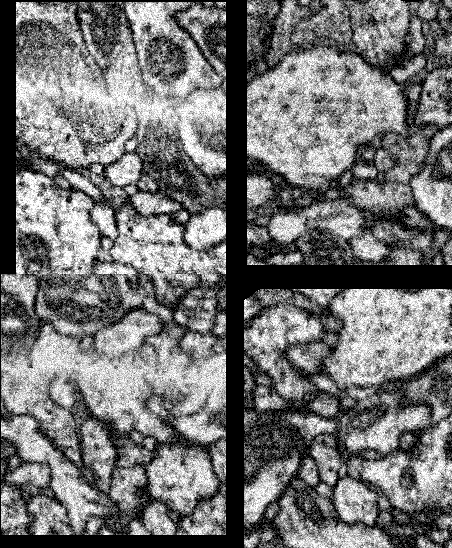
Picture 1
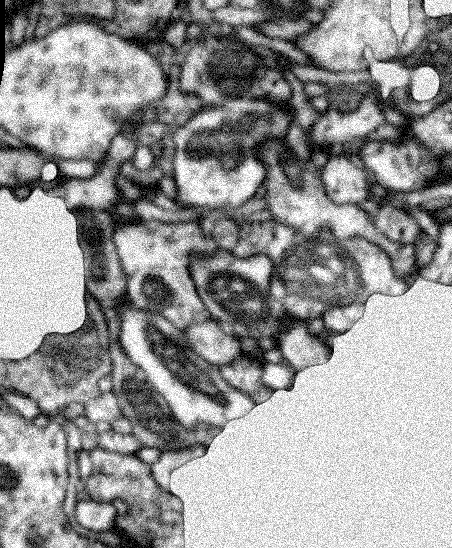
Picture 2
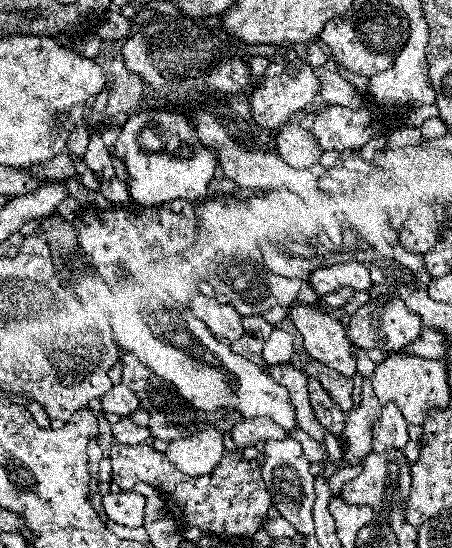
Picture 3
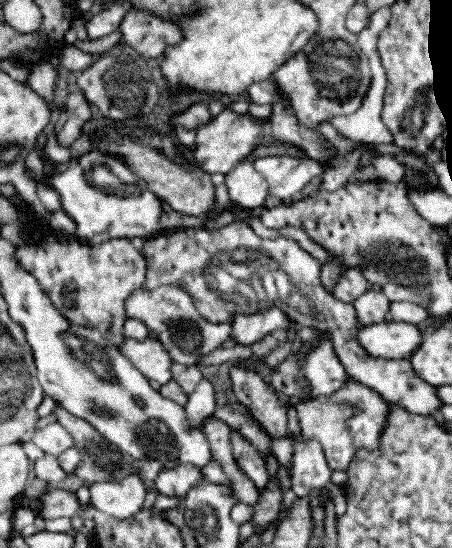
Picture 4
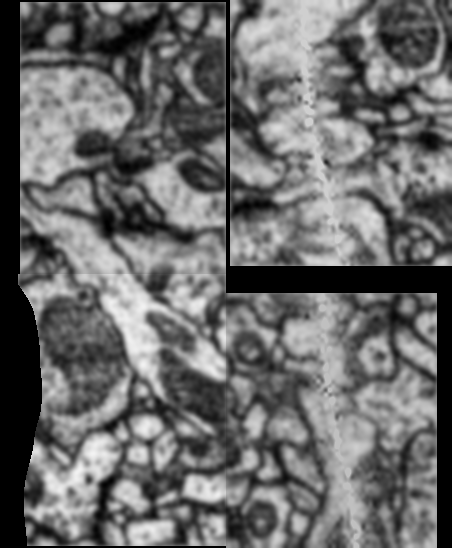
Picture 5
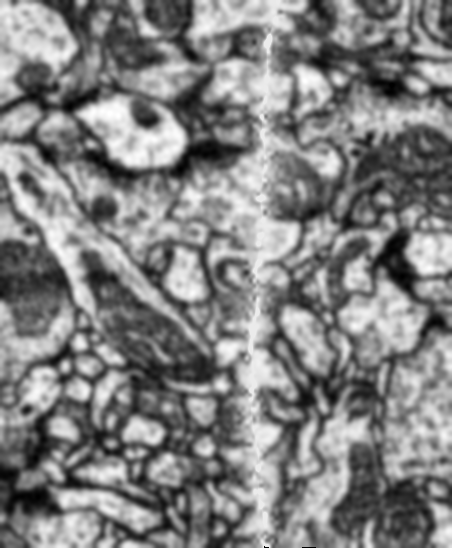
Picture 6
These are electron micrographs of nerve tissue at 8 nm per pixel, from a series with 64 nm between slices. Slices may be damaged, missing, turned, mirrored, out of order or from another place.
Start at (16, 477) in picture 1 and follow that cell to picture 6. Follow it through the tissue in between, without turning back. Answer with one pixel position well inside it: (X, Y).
(204, 410)

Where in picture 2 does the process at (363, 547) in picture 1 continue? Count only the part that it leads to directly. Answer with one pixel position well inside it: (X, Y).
(295, 197)

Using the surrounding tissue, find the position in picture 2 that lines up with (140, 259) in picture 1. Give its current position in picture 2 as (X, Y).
(114, 496)

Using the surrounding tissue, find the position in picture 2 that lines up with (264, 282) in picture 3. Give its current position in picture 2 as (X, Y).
(268, 314)

